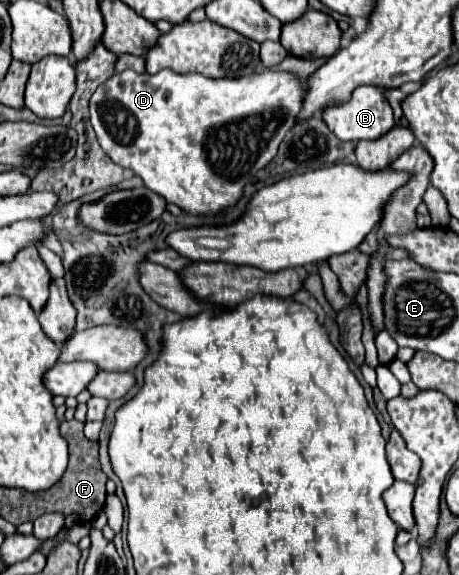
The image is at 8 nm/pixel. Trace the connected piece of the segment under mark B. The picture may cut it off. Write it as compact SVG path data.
M361 85L353 91L349 101L343 103L335 103L323 109L323 121L327 123L329 131L335 133L335 137L339 137L341 141L361 141L361 139L379 139L381 135L385 135L393 125L393 111L391 105L387 103L385 95L381 89L373 87L373 85Z

